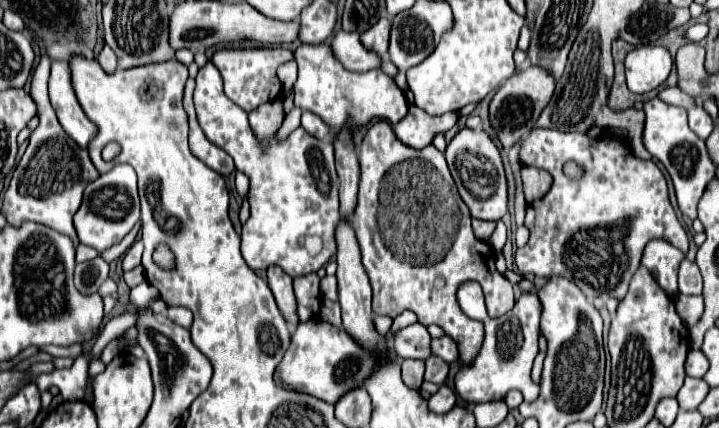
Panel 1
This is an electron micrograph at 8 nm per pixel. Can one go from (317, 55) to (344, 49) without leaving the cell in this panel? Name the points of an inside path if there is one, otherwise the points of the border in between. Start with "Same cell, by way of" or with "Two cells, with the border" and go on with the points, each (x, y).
Two cells, with the border (328, 42), (331, 48), (331, 55), (336, 60), (339, 60), (339, 63), (342, 63), (342, 66), (348, 70), (365, 72), (366, 70), (381, 67)

